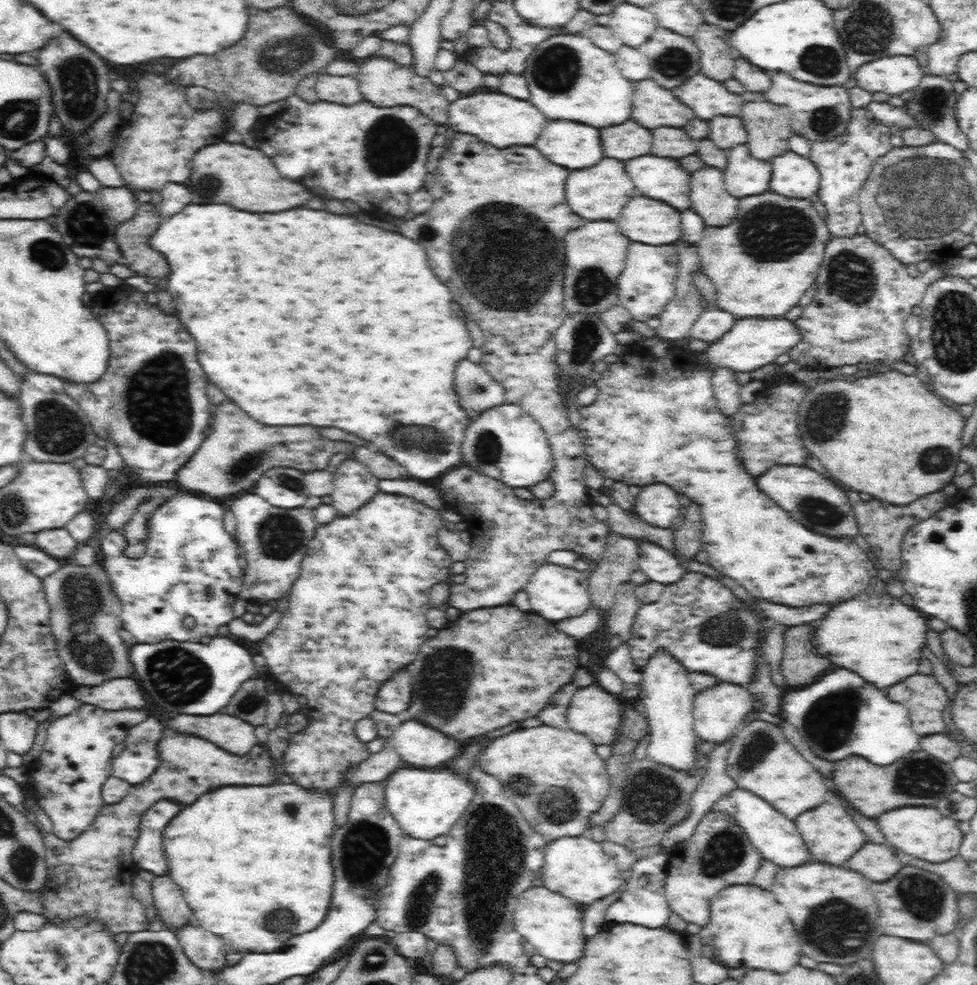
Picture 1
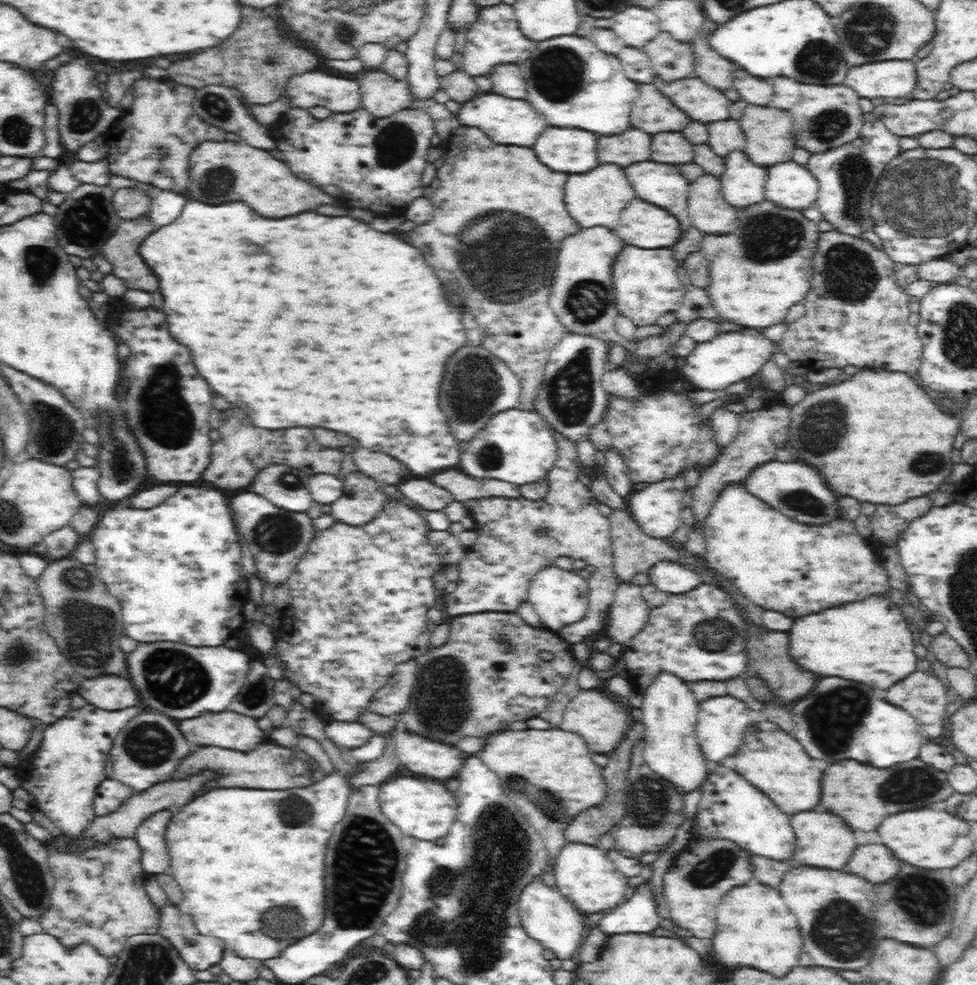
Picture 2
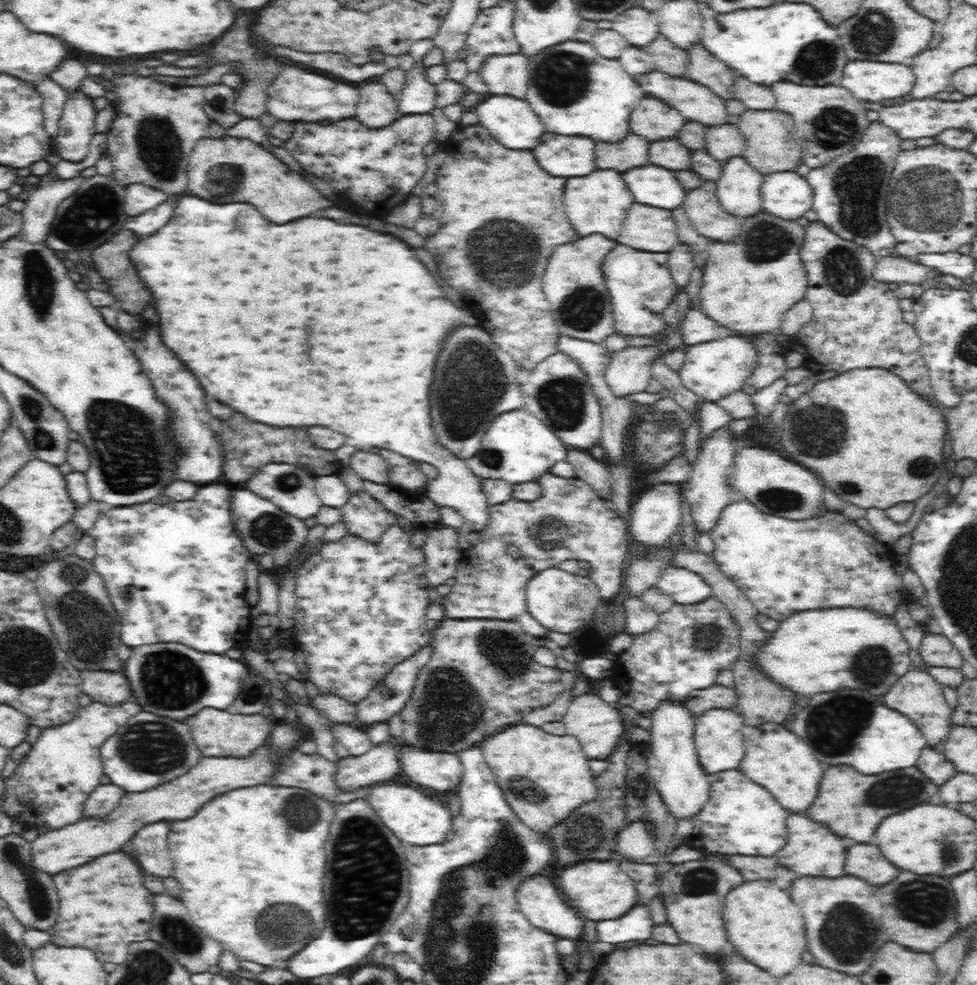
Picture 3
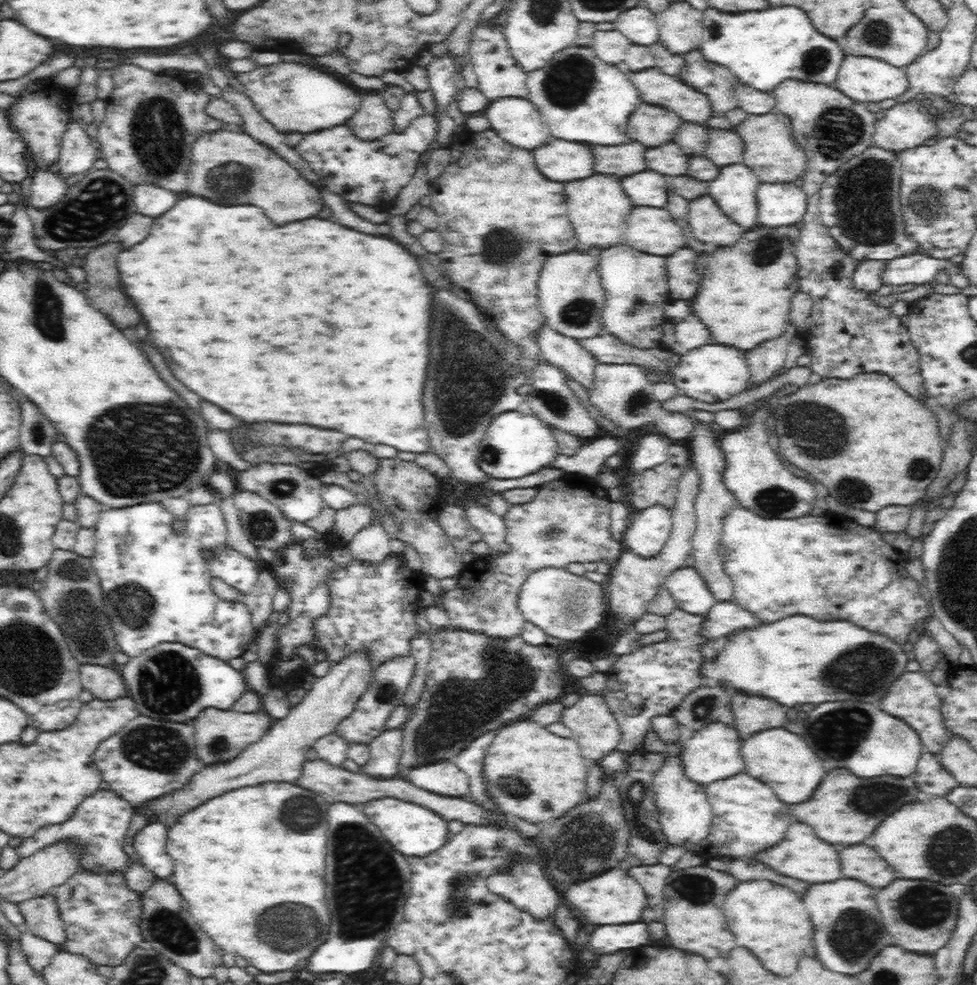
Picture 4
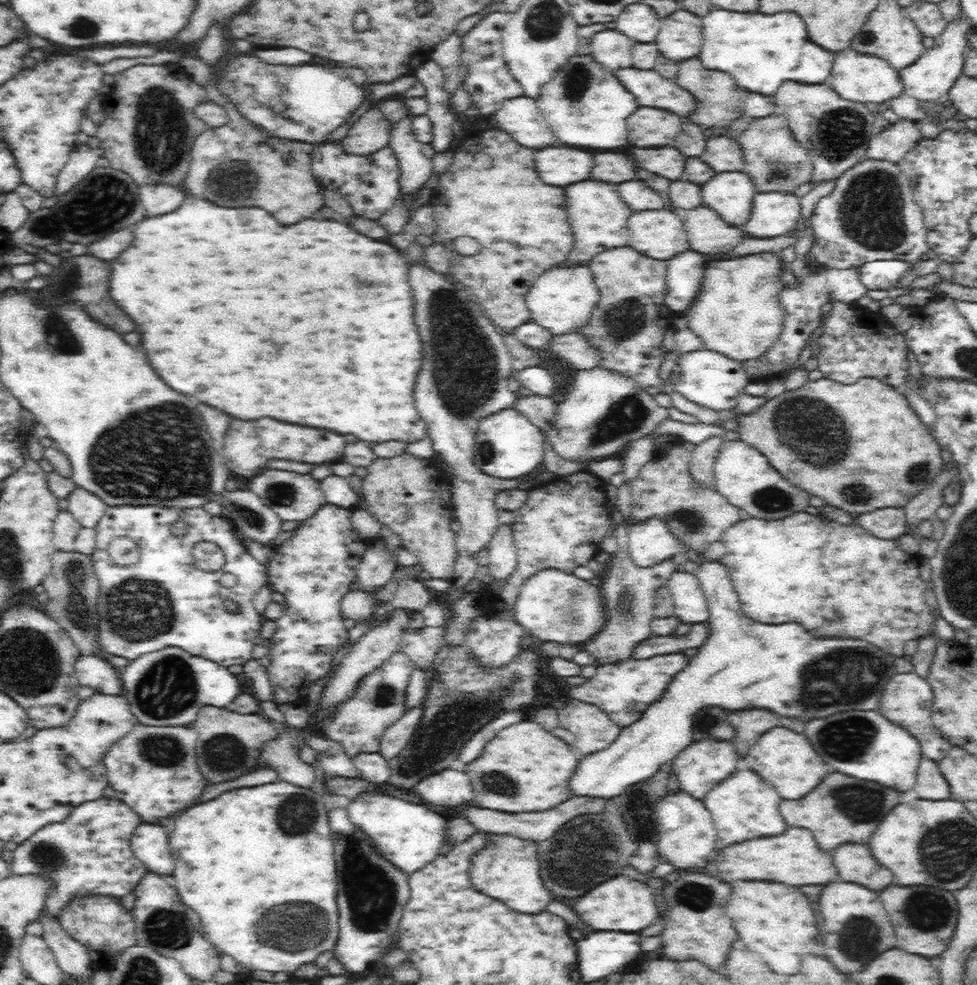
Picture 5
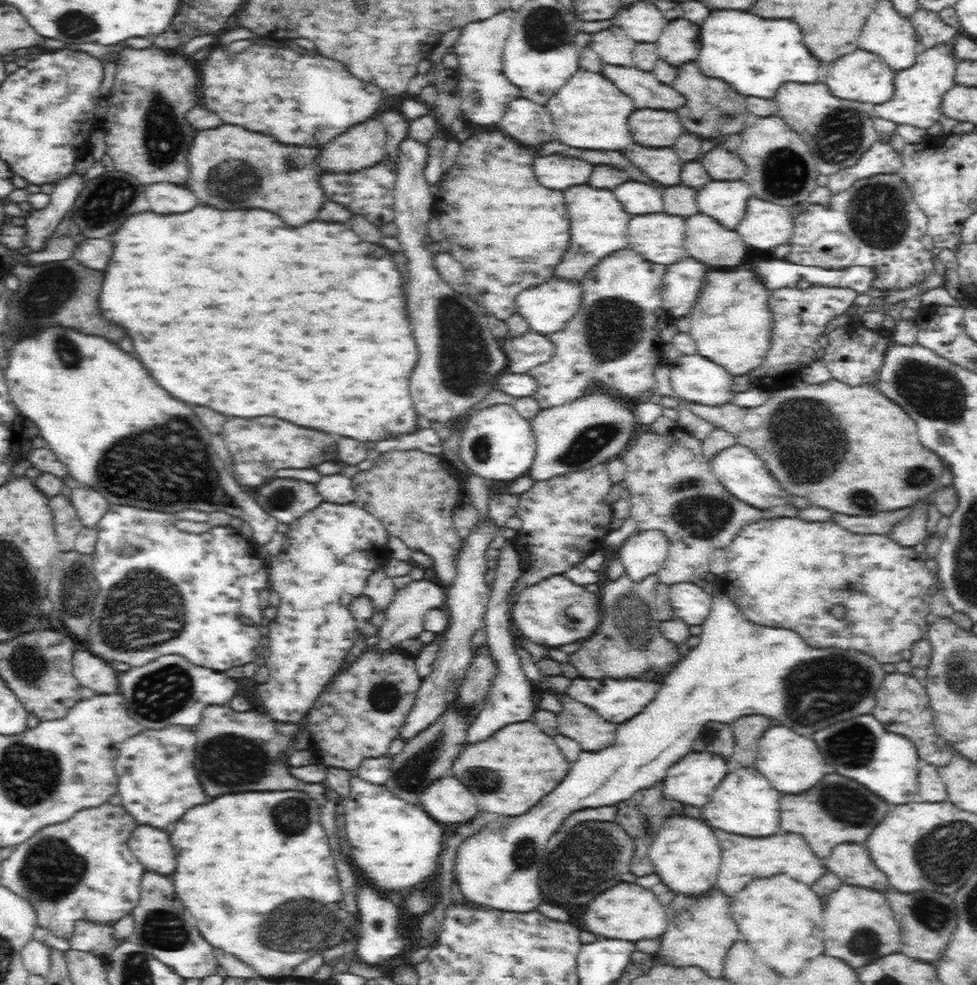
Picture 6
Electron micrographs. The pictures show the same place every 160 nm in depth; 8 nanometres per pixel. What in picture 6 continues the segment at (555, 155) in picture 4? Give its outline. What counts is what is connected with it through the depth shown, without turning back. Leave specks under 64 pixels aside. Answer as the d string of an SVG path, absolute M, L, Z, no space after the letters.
M548 156L548 158L536 158L536 178L542 186L552 190L564 190L570 186L580 186L590 180L592 164L574 160L574 158L562 158L562 156Z

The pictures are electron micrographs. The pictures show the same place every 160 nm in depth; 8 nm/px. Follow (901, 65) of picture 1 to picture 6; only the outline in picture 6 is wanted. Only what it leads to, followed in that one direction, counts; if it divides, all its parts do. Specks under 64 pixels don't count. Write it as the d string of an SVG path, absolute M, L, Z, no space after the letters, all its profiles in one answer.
M860 48L835 61L832 72L826 80L832 96L841 100L852 100L860 103L880 105L892 100L894 95L895 72L892 71L880 56Z

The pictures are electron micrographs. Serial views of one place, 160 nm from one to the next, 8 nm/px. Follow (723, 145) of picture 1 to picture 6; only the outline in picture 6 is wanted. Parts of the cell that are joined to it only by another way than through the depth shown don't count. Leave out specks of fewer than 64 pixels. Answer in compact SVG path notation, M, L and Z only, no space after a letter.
M721 145L710 151L700 163L713 181L743 181L747 173L742 159Z

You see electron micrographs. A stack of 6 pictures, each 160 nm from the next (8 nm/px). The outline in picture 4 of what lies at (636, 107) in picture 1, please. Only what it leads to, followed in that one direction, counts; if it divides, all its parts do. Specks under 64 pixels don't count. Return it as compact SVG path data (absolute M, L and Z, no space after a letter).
M642 104L628 120L628 138L646 148L656 148L670 142L680 124L682 120L674 112Z

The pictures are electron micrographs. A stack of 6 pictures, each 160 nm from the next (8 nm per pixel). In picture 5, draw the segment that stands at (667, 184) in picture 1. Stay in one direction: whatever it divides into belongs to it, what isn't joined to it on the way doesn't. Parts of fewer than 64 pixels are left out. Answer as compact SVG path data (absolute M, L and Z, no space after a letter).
M630 180L624 184L616 186L620 198L630 206L633 211L655 211L666 206L666 202L654 190L650 190L648 186L644 186L638 180Z

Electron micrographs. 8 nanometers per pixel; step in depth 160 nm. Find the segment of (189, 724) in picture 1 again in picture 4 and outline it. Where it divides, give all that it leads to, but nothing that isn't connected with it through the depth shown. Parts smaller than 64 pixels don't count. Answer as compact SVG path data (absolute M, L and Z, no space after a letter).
M208 707L202 710L196 720L189 724L194 726L196 754L203 766L219 766L238 758L249 744L258 742L272 726L272 720L262 709L256 712L243 713Z

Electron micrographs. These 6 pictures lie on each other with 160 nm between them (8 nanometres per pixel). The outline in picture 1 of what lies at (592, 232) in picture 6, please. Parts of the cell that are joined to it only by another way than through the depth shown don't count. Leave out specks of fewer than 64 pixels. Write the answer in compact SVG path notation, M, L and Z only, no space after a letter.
M612 158L600 160L600 164L596 164L594 168L570 172L570 176L566 180L566 200L568 200L570 208L574 214L584 220L590 220L590 222L614 220L616 223L619 221L624 206L630 202L630 198L636 195L634 192L637 192L636 187L628 178L624 164L618 160L612 160Z

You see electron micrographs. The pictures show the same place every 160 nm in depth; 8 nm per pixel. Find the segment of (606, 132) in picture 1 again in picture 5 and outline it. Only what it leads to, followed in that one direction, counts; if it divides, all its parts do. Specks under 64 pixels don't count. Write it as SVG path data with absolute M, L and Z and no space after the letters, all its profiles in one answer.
M596 154L594 156L594 170L592 170L592 180L598 182L608 182L608 184L620 184L626 180L632 180L636 176L632 160L624 154Z

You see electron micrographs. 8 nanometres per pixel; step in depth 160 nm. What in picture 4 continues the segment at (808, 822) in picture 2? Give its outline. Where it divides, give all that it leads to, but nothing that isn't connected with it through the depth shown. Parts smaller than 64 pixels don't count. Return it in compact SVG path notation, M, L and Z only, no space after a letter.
M792 824L784 836L782 842L774 842L774 846L769 845L768 848L760 848L752 854L752 856L742 857L737 854L736 859L743 859L745 862L752 863L752 866L768 867L768 870L780 874L780 876L788 876L790 879L804 880L810 884L824 884L824 882L834 882L840 878L840 862L838 862L838 854L830 844L824 844L820 838L814 836L812 828L808 828L806 824Z

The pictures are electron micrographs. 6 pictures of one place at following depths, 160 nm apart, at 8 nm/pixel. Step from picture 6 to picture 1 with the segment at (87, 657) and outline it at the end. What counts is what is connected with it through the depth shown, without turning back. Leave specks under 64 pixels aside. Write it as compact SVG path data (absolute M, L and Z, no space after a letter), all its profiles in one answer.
M116 678L95 686L78 685L72 695L83 703L107 711L144 707L142 691L130 678Z

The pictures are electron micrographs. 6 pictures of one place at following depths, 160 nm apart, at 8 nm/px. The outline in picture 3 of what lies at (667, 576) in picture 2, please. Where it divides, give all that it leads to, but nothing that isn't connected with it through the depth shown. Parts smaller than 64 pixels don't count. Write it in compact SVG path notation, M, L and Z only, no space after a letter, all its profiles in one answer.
M678 566L668 568L657 587L682 606L698 607L715 599L711 585L699 573Z

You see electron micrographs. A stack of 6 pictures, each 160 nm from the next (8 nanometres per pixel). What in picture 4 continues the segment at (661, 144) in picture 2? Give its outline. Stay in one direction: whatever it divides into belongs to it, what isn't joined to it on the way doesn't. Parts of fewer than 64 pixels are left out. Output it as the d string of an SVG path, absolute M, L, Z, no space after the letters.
M676 144L646 150L646 166L664 176L684 176L688 170L688 156Z

